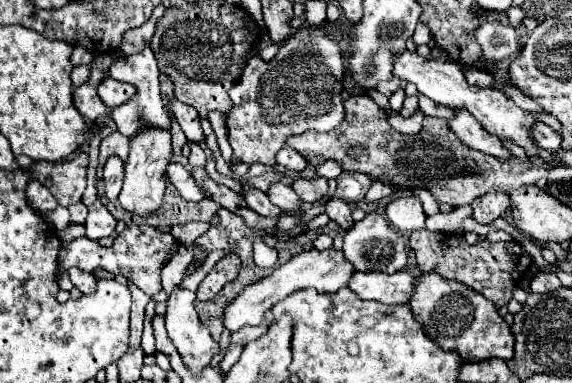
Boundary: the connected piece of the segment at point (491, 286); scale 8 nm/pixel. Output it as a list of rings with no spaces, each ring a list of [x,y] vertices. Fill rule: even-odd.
[[[417,229],[409,237],[409,245],[417,255],[417,265],[421,273],[439,273],[445,279],[453,279],[465,283],[467,287],[479,291],[483,297],[491,299],[497,309],[507,305],[513,297],[513,289],[521,281],[523,273],[533,265],[533,257],[525,251],[517,241],[507,243],[489,243],[487,239],[479,239],[475,245],[467,245],[463,235],[455,233],[435,233],[429,229]]]

